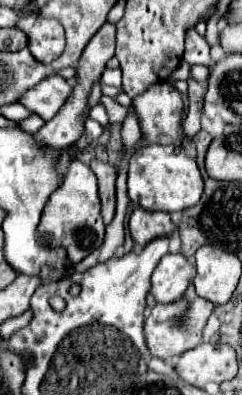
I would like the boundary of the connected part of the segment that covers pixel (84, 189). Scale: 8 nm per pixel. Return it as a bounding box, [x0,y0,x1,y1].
[38,160,105,264]

